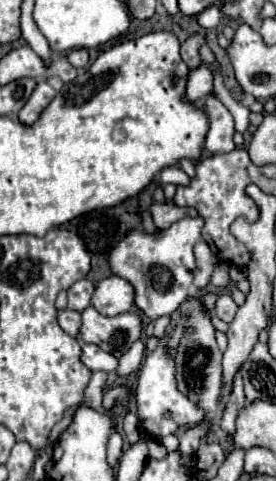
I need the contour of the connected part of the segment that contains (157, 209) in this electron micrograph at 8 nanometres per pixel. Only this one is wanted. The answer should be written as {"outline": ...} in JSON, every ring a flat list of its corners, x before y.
{"outline":[[153,202,151,204,151,214,153,214,153,220,155,220,155,226,157,228,167,228,171,226,171,222,177,222,179,218,185,218,189,216,193,210,191,208,181,208,173,202]]}

